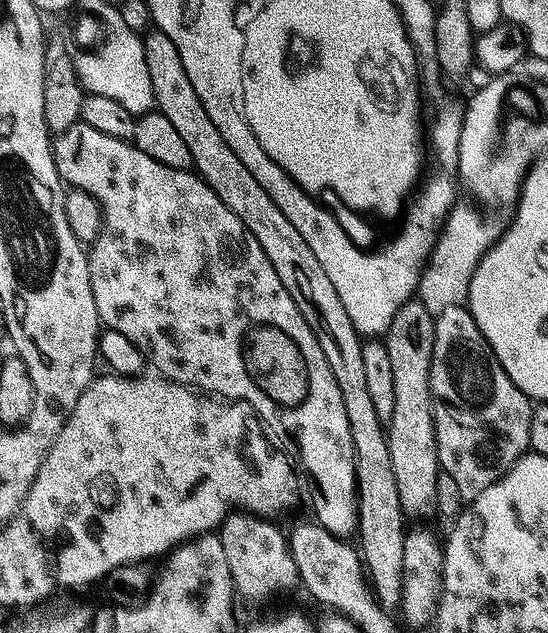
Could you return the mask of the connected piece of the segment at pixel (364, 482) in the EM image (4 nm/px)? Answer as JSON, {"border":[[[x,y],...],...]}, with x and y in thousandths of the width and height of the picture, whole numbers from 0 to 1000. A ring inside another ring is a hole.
{"border":[[[288,46],[274,47],[261,63],[285,171],[314,193],[316,204],[336,218],[358,275],[412,329],[442,349],[453,370],[476,387],[515,450],[557,501],[558,510],[571,520],[580,518],[582,504],[588,501],[589,520],[606,534],[591,534],[588,545],[602,581],[608,583],[608,592],[622,599],[626,632],[633,641],[637,671],[648,698],[648,761],[655,791],[651,858],[659,866],[666,902],[690,953],[703,965],[726,967],[735,951],[735,894],[746,828],[735,821],[739,809],[728,761],[721,758],[714,739],[714,709],[708,689],[703,686],[703,670],[688,659],[688,646],[673,629],[673,615],[661,597],[666,592],[666,583],[661,580],[661,531],[642,513],[630,482],[622,480],[622,469],[615,468],[615,457],[608,455],[608,447],[600,442],[599,428],[586,419],[571,393],[564,393],[549,368],[527,352],[527,346],[500,322],[491,305],[478,299],[454,273],[454,267],[434,253],[432,245],[418,234],[414,221],[385,191],[359,144],[350,137],[323,71]],[[635,570],[648,570],[639,577],[639,586],[633,586]]]}

